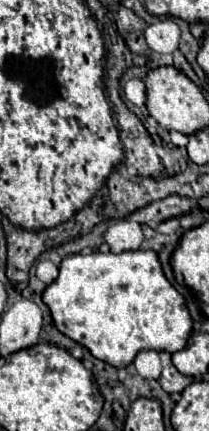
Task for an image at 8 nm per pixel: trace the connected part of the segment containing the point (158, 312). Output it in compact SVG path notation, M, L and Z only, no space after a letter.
M143 249L123 253L93 251L89 255L77 253L65 257L59 265L59 277L45 289L43 301L47 303L53 315L55 327L63 335L87 347L93 353L93 357L117 369L127 367L135 359L135 355L143 349L167 351L167 353L181 351L193 329L193 319L187 309L185 297L163 275L155 251L143 251Z

